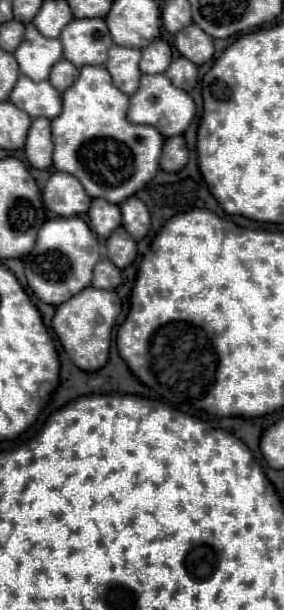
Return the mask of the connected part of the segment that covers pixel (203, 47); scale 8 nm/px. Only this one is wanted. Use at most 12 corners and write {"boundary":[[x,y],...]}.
{"boundary":[[196,24],[176,34],[176,50],[198,66],[214,56]]}

